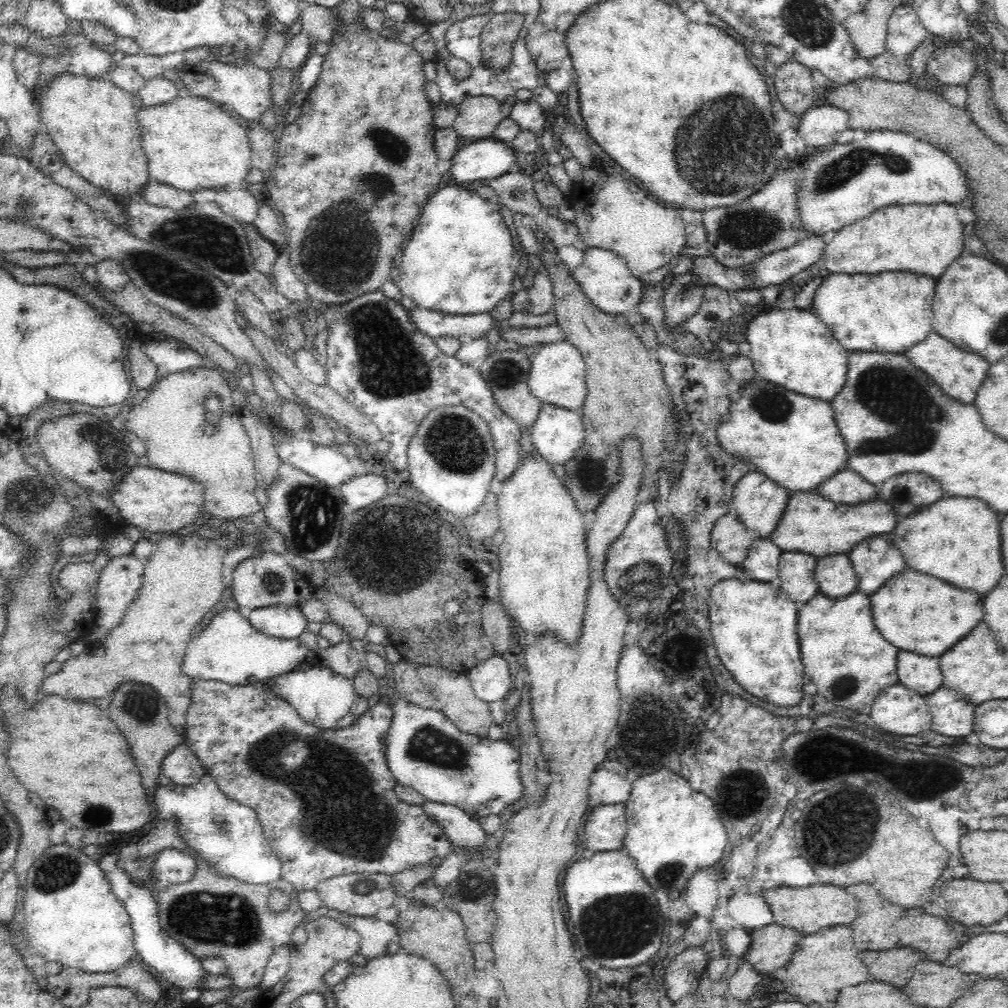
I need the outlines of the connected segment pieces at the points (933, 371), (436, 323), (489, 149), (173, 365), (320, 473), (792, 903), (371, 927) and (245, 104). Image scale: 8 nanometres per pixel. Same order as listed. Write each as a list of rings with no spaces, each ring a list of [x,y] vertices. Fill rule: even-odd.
[[[934,330],[930,332],[926,340],[906,350],[905,355],[906,358],[909,358],[914,363],[914,366],[917,366],[930,376],[930,378],[933,378],[934,382],[946,394],[966,405],[974,404],[991,365],[979,354],[963,351],[961,348],[954,346]]]
[[[417,308],[409,312],[414,326],[432,338],[451,336],[457,339],[478,340],[495,326],[490,312],[451,315]]]
[[[484,138],[466,141],[451,160],[447,176],[454,176],[456,182],[472,183],[501,177],[516,163],[516,150],[505,141]]]
[[[160,332],[146,333],[143,350],[156,365],[156,383],[166,375],[201,367],[204,359],[186,343]]]
[[[283,429],[276,431],[280,446],[276,449],[281,463],[290,463],[306,474],[333,488],[355,477],[355,468],[338,446],[322,446],[305,436],[294,436]]]
[[[811,884],[802,888],[774,887],[762,891],[761,895],[772,911],[774,923],[794,928],[806,936],[828,926],[850,924],[858,916],[858,904],[854,895],[850,895],[844,887],[832,884]]]
[[[324,905],[303,917],[303,921],[292,933],[291,944],[305,944],[307,942],[307,924],[320,917],[334,919],[340,924],[354,929],[361,939],[359,954],[367,961],[390,954],[396,946],[398,936],[391,923],[379,921],[375,916],[352,916],[348,913],[326,908]]]
[[[200,61],[195,65],[182,62],[176,72],[186,88],[187,96],[214,104],[229,104],[246,121],[260,120],[260,116],[272,104],[270,95],[270,75],[248,64],[223,64],[218,61]]]

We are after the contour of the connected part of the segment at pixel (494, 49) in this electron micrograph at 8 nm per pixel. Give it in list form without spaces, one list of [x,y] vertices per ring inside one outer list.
[[[504,13],[495,15],[481,34],[484,65],[501,70],[512,59],[512,44],[526,20],[526,15]]]

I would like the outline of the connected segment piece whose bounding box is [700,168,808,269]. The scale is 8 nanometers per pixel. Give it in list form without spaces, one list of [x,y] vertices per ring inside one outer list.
[[[796,168],[782,170],[766,182],[756,194],[732,206],[705,209],[701,218],[707,230],[705,246],[726,269],[741,269],[773,252],[797,245],[808,234],[797,207],[799,182],[803,177]]]

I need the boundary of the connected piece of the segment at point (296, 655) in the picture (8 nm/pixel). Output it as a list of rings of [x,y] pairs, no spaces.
[[[224,610],[204,622],[208,626],[189,640],[183,663],[183,673],[195,680],[225,682],[230,685],[254,685],[260,681],[308,668],[315,650],[308,649],[299,639],[279,639],[256,630],[246,612]]]

